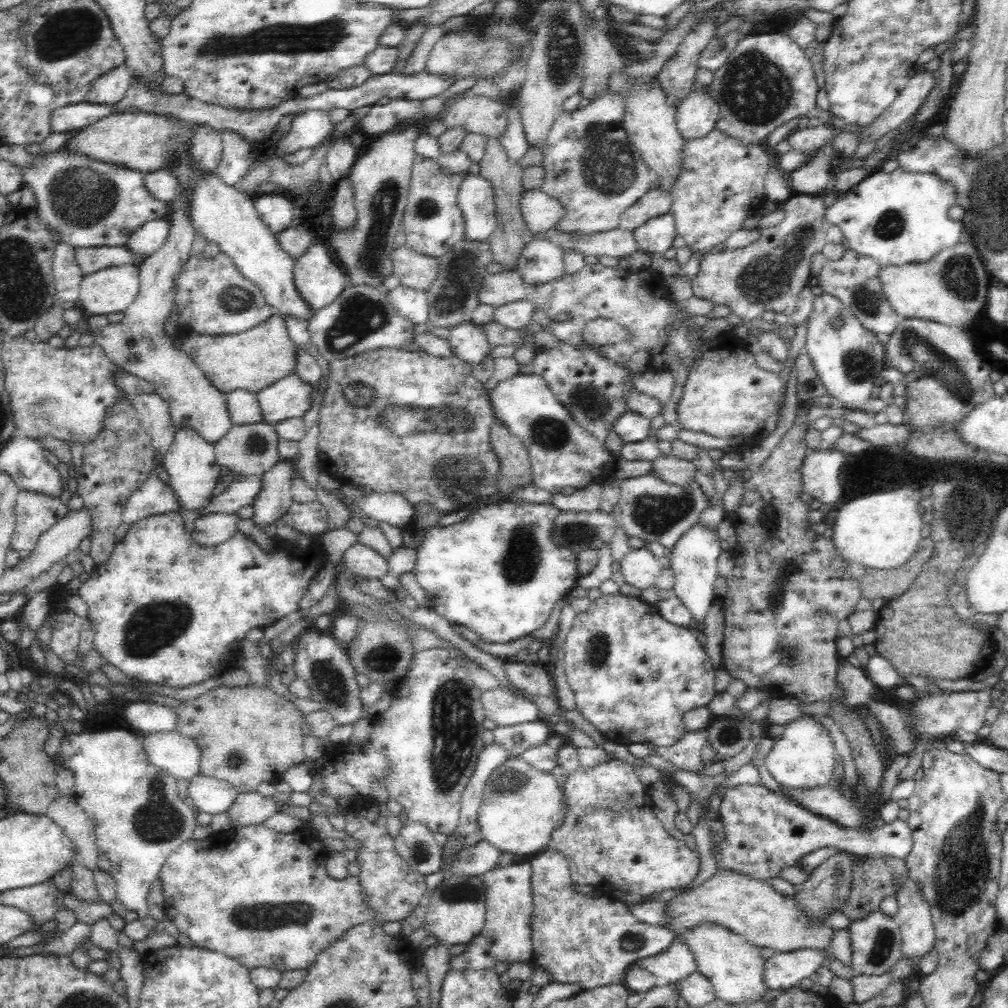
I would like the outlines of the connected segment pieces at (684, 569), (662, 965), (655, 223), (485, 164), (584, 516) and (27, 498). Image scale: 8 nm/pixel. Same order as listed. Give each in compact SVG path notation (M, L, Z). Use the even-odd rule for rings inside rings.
M696 524L676 542L668 553L671 558L671 570L675 576L672 589L674 596L690 613L691 621L688 627L695 631L702 629L704 618L717 599L717 594L715 594L715 583L719 578L717 560L722 552L719 535L719 532L714 534Z
M680 936L674 937L660 954L642 958L633 965L640 965L670 983L680 982L698 970L694 951Z
M666 213L647 220L642 226L633 230L637 248L646 252L663 253L672 247L677 235L673 215Z
M491 138L486 139L486 152L484 152L484 158L480 160L479 166L479 174L490 183L492 191L494 191L497 226L488 240L491 250L491 263L500 264L503 272L514 272L514 270L517 270L522 250L534 238L533 232L525 223L519 205L524 192L523 170L518 167L516 162L510 162L507 159L501 142Z
M560 508L553 536L560 547L570 548L578 554L582 550L599 550L610 545L620 528L618 517L611 512L600 509L592 512L574 512Z
M21 490L16 496L17 526L10 548L18 551L20 559L26 559L36 548L40 536L68 511L58 495Z

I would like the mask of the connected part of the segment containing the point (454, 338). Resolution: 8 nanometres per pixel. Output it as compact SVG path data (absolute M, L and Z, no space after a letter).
M467 321L450 329L449 343L456 357L467 363L478 364L490 350L484 326Z

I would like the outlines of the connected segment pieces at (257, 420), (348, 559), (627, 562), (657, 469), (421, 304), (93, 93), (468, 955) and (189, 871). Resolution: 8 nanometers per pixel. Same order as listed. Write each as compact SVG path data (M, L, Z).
M236 389L225 393L225 395L227 411L233 425L262 424L265 422L262 407L260 407L260 401L258 401L255 392Z
M357 543L343 555L345 571L356 577L382 579L389 572L387 561L364 544Z
M647 548L632 549L621 561L621 566L626 583L641 591L655 587L662 570L659 560Z
M671 454L652 462L652 473L657 476L657 479L674 486L688 486L695 482L696 471L693 462L672 457Z
M399 285L391 291L386 291L386 295L398 314L408 318L413 324L424 327L429 314L425 292Z
M118 66L109 72L102 74L98 80L94 80L90 91L87 92L86 102L114 106L122 100L133 84L130 71L126 67Z
M529 863L496 866L482 875L486 891L486 916L482 930L466 943L464 953L451 955L451 970L494 969L496 964L516 964L531 960L533 946L530 940L531 868Z
M264 824L234 826L232 828L232 838L228 838L226 842L216 844L216 846L212 846L208 850L200 848L200 839L189 840L186 844L182 844L176 852L167 856L157 876L164 898L165 917L176 926L179 934L190 938L191 946L219 952L247 966L249 969L272 967L282 972L294 969L307 969L316 960L316 956L320 952L326 950L332 942L340 940L350 928L358 926L358 924L366 924L366 922L382 924L376 918L374 907L370 907L370 903L366 901L362 883L360 883L360 879L357 876L346 875L342 880L336 880L327 875L326 858L328 858L329 853L328 849L324 849L323 843L318 841L314 831L304 826L286 834L274 832Z

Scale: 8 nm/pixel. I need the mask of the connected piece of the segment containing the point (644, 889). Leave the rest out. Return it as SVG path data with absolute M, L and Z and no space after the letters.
M610 758L609 761L593 767L578 765L577 769L567 773L561 786L566 810L561 823L554 829L547 848L561 852L569 862L572 880L575 884L591 884L593 888L606 888L626 905L642 904L652 893L678 888L688 884L698 874L698 853L690 850L686 842L676 840L664 828L652 809L651 793L634 765L627 761Z

